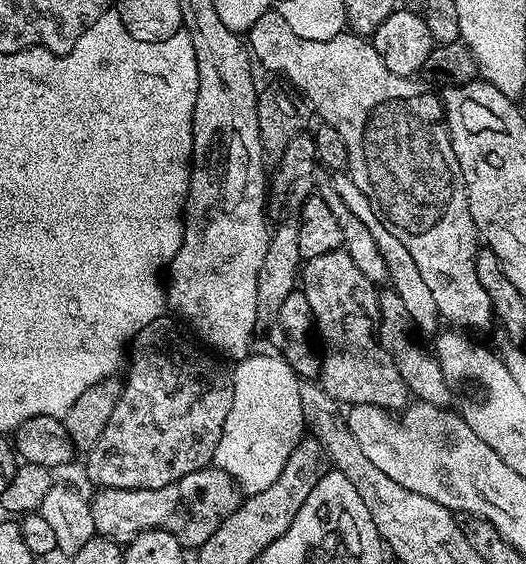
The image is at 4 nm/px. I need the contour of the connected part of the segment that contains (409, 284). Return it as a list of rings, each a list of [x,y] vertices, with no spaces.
[[[349,176],[335,177],[333,184],[336,192],[340,192],[340,200],[344,200],[344,204],[348,204],[348,208],[356,215],[356,220],[360,220],[360,224],[366,225],[368,232],[372,232],[372,237],[376,240],[376,248],[380,250],[380,256],[384,256],[384,264],[388,264],[389,287],[397,292],[400,300],[404,300],[405,306],[408,307],[408,316],[412,316],[415,327],[419,331],[430,329],[433,331],[439,325],[437,322],[440,322],[436,299],[428,289],[428,283],[424,280],[424,275],[420,273],[420,268],[416,268],[416,260],[412,260],[408,248],[404,248],[404,244],[400,244],[400,239],[393,232],[388,232],[388,228],[384,228],[378,213],[374,211],[372,204],[368,204],[368,196],[364,196],[364,192],[360,192],[360,188],[356,188],[356,184]]]

